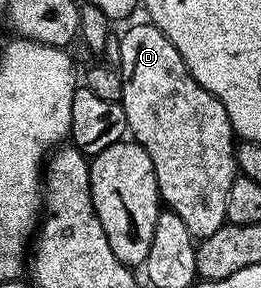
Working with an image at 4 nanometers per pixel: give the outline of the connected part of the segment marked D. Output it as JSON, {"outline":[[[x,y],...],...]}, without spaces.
{"outline":[[[143,21],[144,23],[136,23],[133,27],[128,27],[124,31],[124,36],[120,39],[120,65],[118,64],[118,72],[121,80],[124,82],[122,85],[122,106],[126,113],[126,121],[128,122],[128,131],[130,132],[131,138],[142,145],[142,149],[146,149],[146,153],[150,153],[150,161],[154,165],[154,173],[156,174],[156,180],[158,181],[158,189],[160,190],[160,198],[165,208],[171,209],[174,213],[178,213],[178,217],[182,217],[182,221],[186,221],[186,229],[190,229],[190,233],[197,240],[205,239],[210,237],[210,233],[214,233],[220,227],[225,226],[226,223],[226,196],[230,194],[230,185],[236,180],[238,174],[238,168],[236,165],[236,149],[238,146],[237,140],[234,138],[234,132],[232,130],[232,119],[226,117],[226,109],[223,103],[220,102],[216,96],[208,92],[207,87],[198,85],[198,81],[194,81],[194,77],[190,73],[190,69],[186,69],[186,61],[182,61],[182,53],[178,53],[178,49],[174,49],[174,45],[170,41],[170,37],[166,37],[166,33],[162,33],[162,29],[155,27],[151,21]]]}

